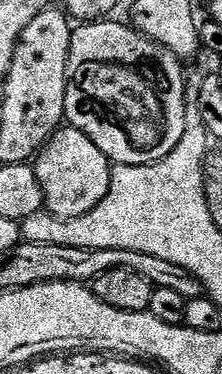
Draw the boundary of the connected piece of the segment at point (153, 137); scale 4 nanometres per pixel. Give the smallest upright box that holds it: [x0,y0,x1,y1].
[64,19,186,165]

